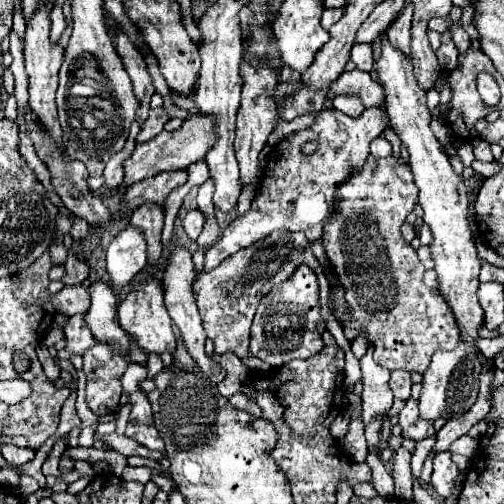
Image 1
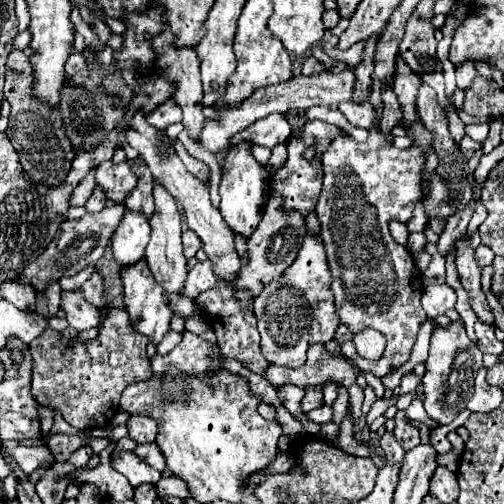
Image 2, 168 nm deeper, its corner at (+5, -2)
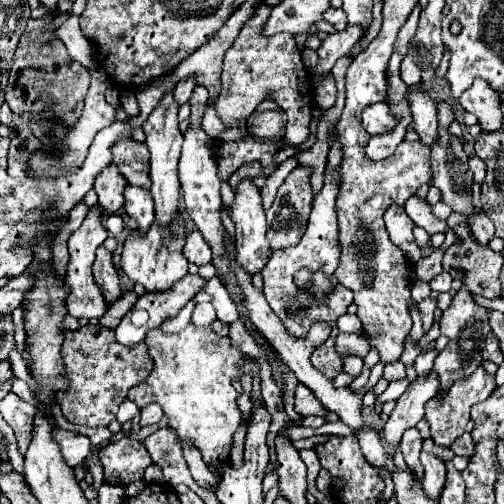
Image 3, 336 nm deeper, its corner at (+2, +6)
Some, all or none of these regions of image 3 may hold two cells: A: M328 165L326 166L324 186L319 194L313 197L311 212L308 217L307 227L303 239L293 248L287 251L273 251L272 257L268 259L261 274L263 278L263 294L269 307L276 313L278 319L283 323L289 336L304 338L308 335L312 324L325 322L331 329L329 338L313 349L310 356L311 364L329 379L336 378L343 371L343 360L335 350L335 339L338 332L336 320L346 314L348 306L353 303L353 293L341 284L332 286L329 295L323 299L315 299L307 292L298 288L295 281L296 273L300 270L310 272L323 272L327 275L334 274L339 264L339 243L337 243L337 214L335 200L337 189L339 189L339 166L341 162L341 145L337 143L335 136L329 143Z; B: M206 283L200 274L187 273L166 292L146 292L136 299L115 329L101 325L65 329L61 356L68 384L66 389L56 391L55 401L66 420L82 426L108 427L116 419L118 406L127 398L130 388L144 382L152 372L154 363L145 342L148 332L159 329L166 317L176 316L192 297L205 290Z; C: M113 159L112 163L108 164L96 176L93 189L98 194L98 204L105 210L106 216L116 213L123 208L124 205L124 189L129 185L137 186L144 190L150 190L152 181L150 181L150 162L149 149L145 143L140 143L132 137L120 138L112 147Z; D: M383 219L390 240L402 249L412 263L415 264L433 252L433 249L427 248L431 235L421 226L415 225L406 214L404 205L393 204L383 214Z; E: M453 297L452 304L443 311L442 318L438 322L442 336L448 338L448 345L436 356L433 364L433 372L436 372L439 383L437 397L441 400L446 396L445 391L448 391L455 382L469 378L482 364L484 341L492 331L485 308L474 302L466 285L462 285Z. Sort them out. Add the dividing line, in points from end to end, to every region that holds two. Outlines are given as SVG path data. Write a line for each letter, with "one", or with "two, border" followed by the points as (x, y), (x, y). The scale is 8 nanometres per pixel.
A: one
B: two, border (115, 329), (115, 339), (119, 343), (132, 345), (137, 341), (144, 340)
C: two, border (113, 161), (122, 173), (129, 184)
D: two, border (415, 225), (412, 228), (412, 234), (417, 245), (423, 251), (423, 256)
E: one

